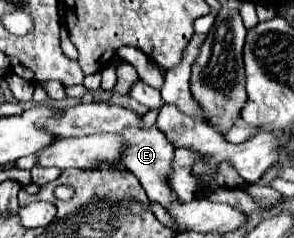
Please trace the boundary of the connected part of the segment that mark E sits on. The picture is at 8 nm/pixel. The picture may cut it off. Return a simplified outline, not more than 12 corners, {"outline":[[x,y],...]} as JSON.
{"outline":[[127,128],[121,164],[149,200],[175,202],[165,184],[175,148],[165,134]]}

